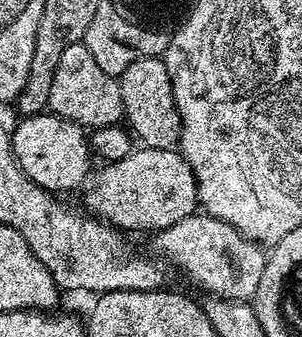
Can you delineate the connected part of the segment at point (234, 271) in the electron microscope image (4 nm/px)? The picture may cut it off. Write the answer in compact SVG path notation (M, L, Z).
M195 212L184 220L176 220L176 224L157 231L153 238L155 248L188 281L195 282L200 289L206 290L202 292L215 298L228 298L231 302L245 302L253 299L256 288L260 284L260 276L264 276L267 251L259 243L248 240L240 232L236 232L236 228L232 228L232 224L224 224L224 220L214 218L208 213Z

